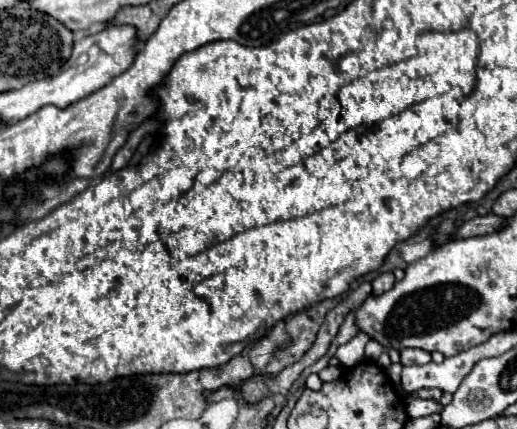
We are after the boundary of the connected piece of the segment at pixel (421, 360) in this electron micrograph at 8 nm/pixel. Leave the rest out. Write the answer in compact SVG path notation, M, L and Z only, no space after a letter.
M404 348L400 350L400 364L410 366L410 364L428 364L432 360L431 354L420 348Z

